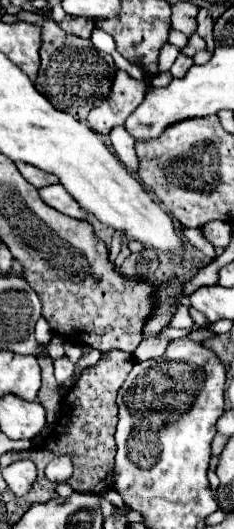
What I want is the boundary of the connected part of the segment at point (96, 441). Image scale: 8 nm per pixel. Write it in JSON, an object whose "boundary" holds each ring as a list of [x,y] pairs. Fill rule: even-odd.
{"boundary":[[[109,350],[101,354],[101,360],[89,368],[79,384],[63,396],[61,418],[55,434],[47,440],[47,446],[63,446],[65,454],[71,456],[73,474],[67,480],[77,492],[103,494],[111,488],[111,468],[115,458],[115,424],[117,424],[117,404],[115,394],[123,386],[127,374],[131,372],[135,358],[121,350]]]}

